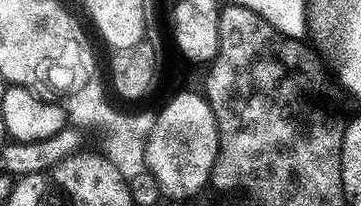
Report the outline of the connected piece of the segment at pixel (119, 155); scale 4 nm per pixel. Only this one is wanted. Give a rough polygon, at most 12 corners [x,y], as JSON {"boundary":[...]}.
{"boundary":[[94,76],[68,95],[86,130],[128,180],[146,171],[152,113],[124,114]]}

